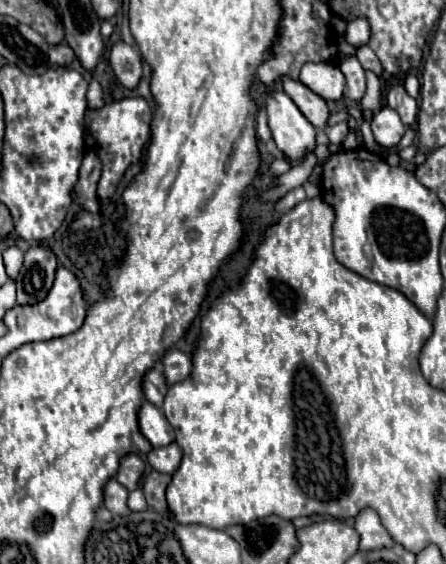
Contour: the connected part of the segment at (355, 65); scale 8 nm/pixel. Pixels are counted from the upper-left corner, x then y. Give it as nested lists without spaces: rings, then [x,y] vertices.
[[[343,56],[337,66],[345,74],[345,98],[359,102],[365,96],[365,70],[357,56]]]

